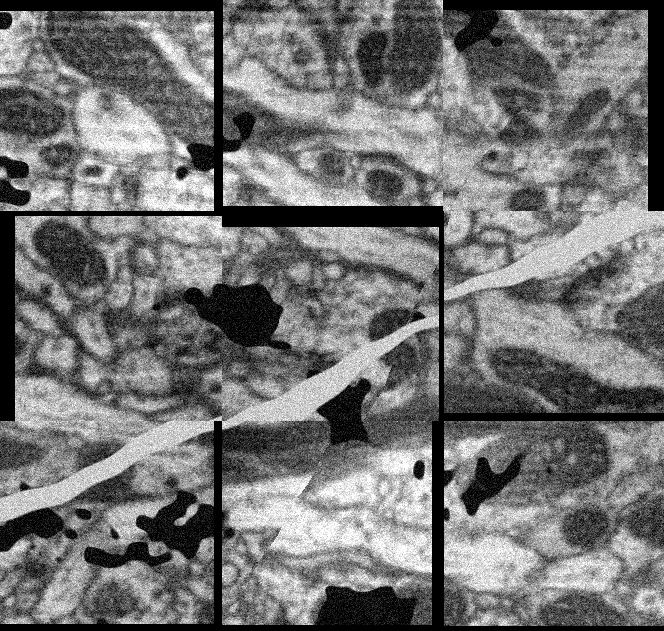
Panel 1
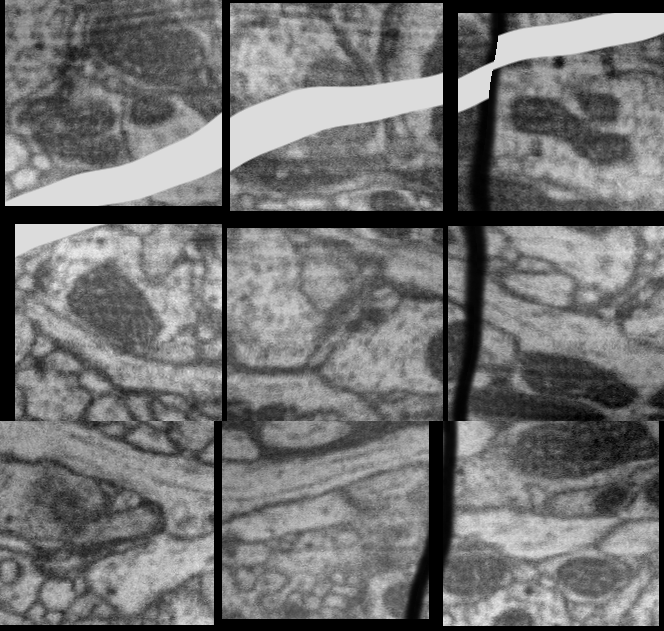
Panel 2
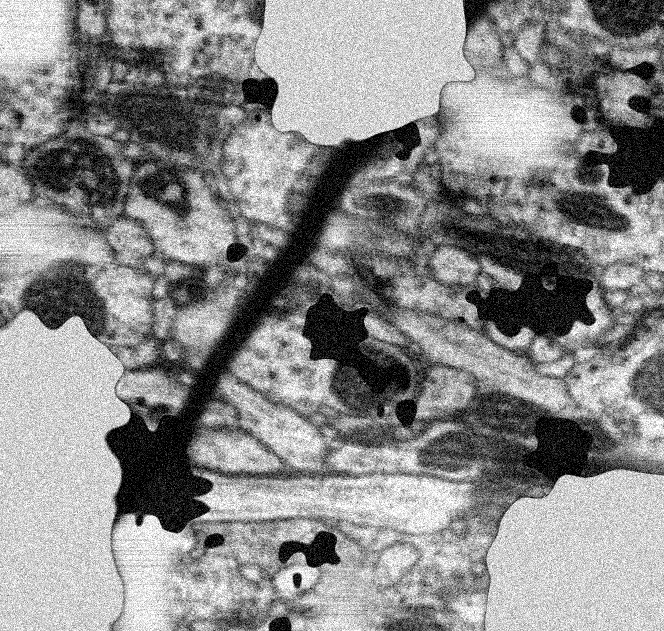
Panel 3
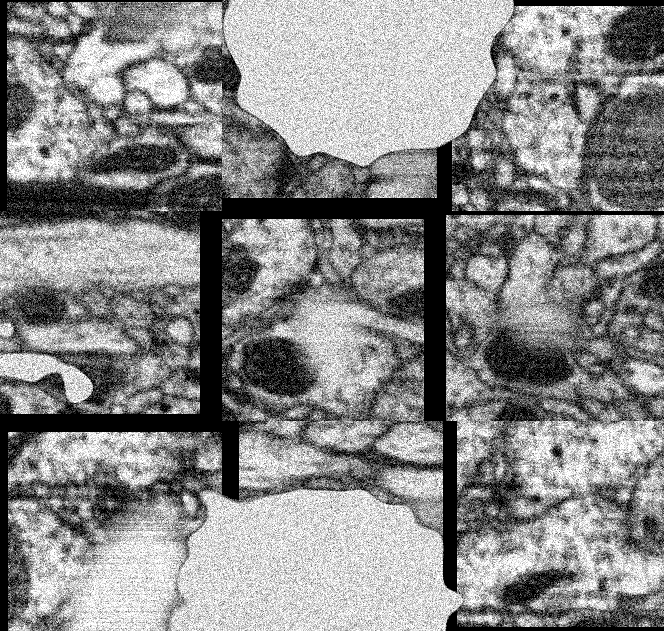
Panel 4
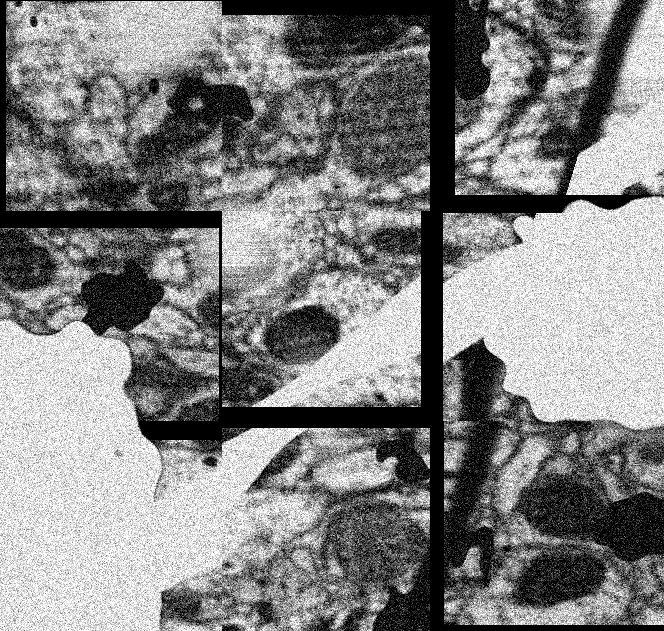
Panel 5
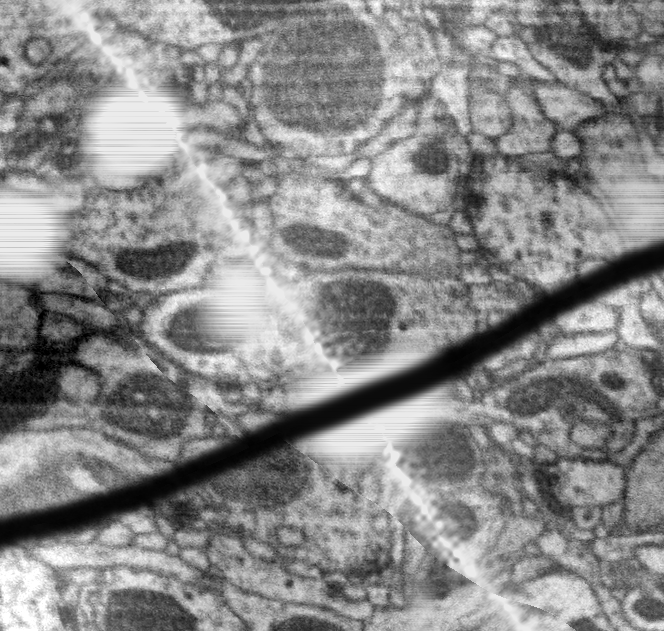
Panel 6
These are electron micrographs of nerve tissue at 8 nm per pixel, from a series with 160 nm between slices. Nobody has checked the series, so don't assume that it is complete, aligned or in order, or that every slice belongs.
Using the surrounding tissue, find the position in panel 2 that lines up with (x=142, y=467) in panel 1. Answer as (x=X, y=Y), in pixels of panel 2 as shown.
(x=192, y=495)

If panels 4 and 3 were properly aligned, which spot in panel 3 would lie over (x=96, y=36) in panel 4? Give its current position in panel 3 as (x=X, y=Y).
(x=601, y=306)

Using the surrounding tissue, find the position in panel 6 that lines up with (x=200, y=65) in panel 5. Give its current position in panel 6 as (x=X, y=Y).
(x=112, y=21)

